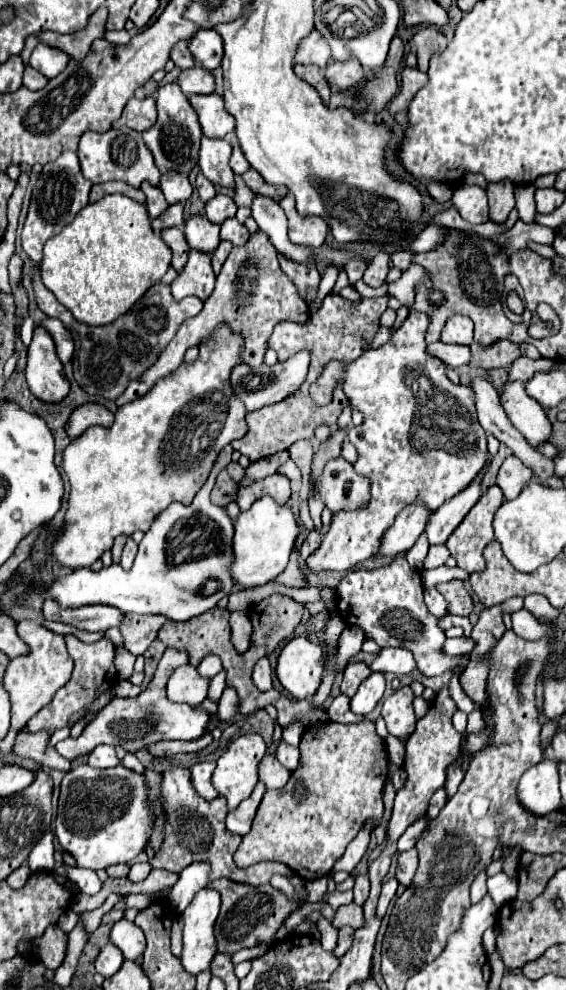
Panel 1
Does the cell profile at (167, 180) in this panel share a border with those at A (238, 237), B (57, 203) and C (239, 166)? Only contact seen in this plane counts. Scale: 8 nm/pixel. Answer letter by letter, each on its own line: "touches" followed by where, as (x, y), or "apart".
A: apart
B: apart
C: apart

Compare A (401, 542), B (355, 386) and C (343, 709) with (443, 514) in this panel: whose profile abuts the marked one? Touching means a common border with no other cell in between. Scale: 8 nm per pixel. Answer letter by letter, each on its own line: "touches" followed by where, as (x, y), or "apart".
A: touches (428, 521)
B: touches (464, 486)
C: apart

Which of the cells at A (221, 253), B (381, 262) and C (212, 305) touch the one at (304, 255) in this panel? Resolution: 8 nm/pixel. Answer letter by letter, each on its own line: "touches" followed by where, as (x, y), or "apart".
A: apart
B: apart
C: touches (269, 239)

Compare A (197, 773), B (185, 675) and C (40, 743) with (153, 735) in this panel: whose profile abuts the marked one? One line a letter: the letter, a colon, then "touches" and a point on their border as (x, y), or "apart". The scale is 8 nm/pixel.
A: apart
B: touches (171, 699)
C: touches (62, 755)

